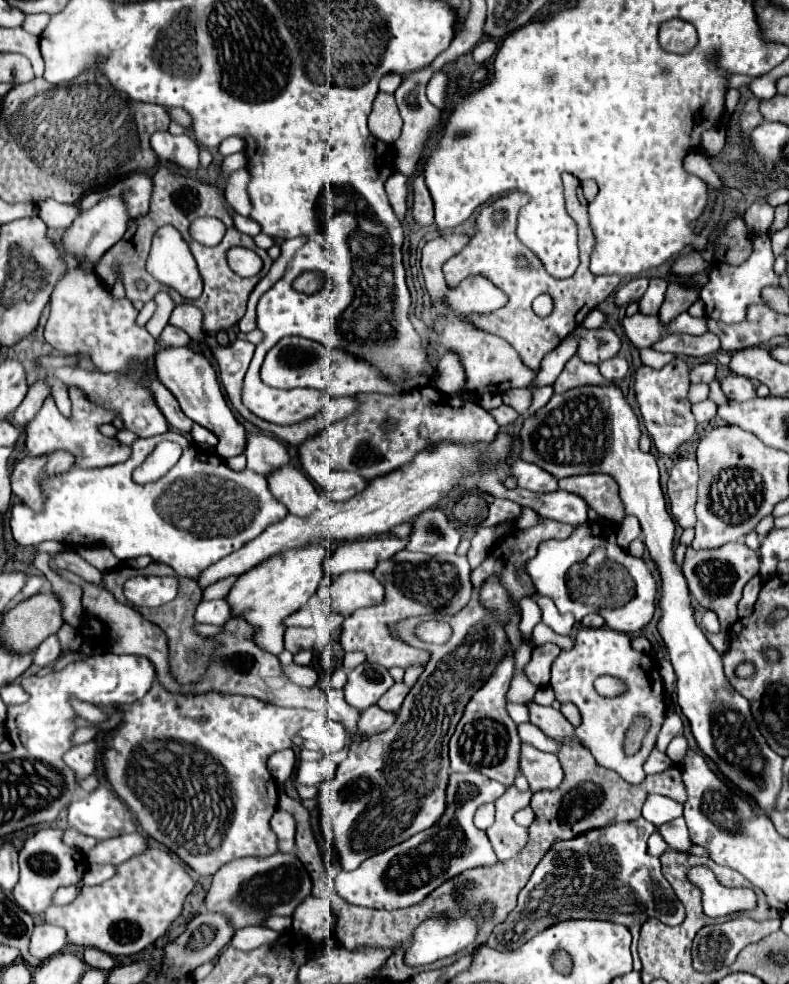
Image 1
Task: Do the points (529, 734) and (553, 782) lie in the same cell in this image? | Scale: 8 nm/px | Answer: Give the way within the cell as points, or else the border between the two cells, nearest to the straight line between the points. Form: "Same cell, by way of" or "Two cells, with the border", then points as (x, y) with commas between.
Two cells, with the border (522, 742), (530, 743), (531, 745), (533, 745), (533, 747), (543, 750), (544, 752), (557, 754)

